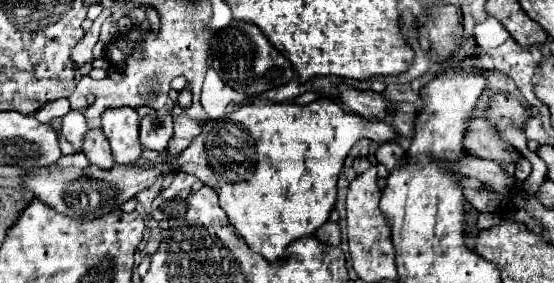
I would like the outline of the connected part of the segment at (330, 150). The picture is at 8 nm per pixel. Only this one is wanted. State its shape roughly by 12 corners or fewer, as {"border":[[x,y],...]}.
{"border":[[255,100],[175,156],[273,262],[335,206],[387,122]]}

